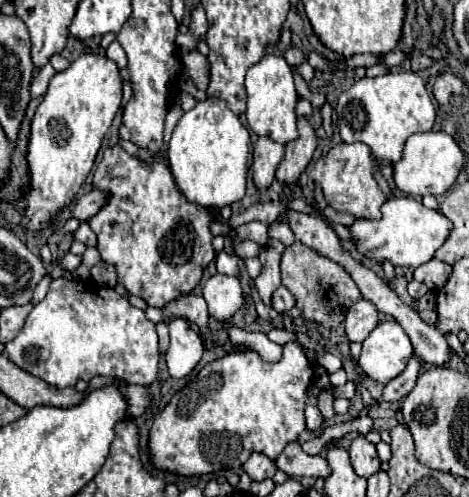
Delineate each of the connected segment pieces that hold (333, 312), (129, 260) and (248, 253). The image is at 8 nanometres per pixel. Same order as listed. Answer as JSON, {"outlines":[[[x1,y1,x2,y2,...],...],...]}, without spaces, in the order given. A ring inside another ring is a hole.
{"outlines":[[[300,241,286,247,286,251,282,255,280,271,282,271,282,285,294,293,294,297,298,301,296,305,302,309,304,319,318,321,324,327,334,327,336,323,344,321,346,309,356,299,360,299,360,291,358,291,356,283,352,283,350,275,340,265,316,255,316,251,304,247]],[[118,145,108,147,102,155,98,169,94,171,92,185,94,189,102,191,108,199,100,207,100,211,88,221,88,225,98,237,96,249,100,251,102,261,116,269,118,281,132,295,142,297,150,307,158,309,162,309,164,305,182,295,192,293,200,285,204,269,216,257,216,251,212,247,214,235,210,231,214,215,210,217,210,211,206,207,186,201,186,197,178,191,172,179,170,167,164,161,164,153,158,151,152,161,144,161,136,155,126,153]],[[250,240,232,241,232,247,240,258,256,257,260,252,260,246]]]}

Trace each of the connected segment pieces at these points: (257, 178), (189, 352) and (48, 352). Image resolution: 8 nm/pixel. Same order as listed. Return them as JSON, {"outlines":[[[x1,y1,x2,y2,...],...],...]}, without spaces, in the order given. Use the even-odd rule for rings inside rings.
{"outlines":[[[258,137,254,145,254,161,252,161,252,175,258,189,268,189,274,181,274,171,284,157,284,145,276,143,268,137]],[[182,317,172,319,168,327,170,327,170,349,166,353,166,363,170,375,180,379,186,377,198,365,204,347,198,333,194,333]],[[54,279,50,283,48,295,30,311,20,333,6,343,6,355,20,369,32,373,34,377,44,379,52,387,72,387,78,379,92,379,96,375,124,379,128,383,152,385,158,377,158,335,154,331,154,323,144,317,142,309,132,307,122,295,106,285,96,285,88,281,66,281]]]}

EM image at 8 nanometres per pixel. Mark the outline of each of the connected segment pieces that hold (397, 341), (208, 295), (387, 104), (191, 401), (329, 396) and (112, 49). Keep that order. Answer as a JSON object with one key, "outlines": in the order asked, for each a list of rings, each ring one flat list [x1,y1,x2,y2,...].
{"outlines":[[[382,321,364,339,358,365,364,373,380,383,388,383,404,371,412,357,412,343,398,321]],[[220,273,206,279,202,293,214,319,230,319,244,303,238,279]],[[406,71,406,73,386,73,380,77,364,77,360,81,356,81,348,91,344,91,338,97,336,103,336,113,338,113,338,127,340,127,340,137,344,143,364,143,370,147,372,155,378,161,390,161,396,163,400,161,404,143,410,135,414,133,424,133,430,131,434,121,436,121,436,109,432,105,432,99,426,91,424,79,414,73,414,71]],[[296,341,282,345,282,357,276,363,264,361,256,351,234,351,208,363,190,381,190,387,186,385,182,391,178,391,166,409,156,417,150,429,154,467,178,475,204,475,220,469,240,469,252,453,264,453,268,459,276,461,282,449,296,441,306,429,304,411,308,407,314,377,314,363]],[[330,384,330,387,327,390,320,389,318,394,318,408,322,413,325,419,329,419,335,415,333,409,333,386]],[[118,41,110,43,110,47,106,49,106,55,108,55,112,61,116,61,116,65,118,65,120,69,126,69,126,67,128,67,128,59,126,59,126,53,124,53,124,49,120,47,120,43,118,43]]]}

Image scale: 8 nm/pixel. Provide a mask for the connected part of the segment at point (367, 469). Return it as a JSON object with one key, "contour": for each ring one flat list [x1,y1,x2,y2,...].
{"contour":[[362,435,350,445,350,461,352,461,356,475,360,475,364,479,368,479,380,471,380,457,376,453,376,445,368,443,366,437,362,437]]}

